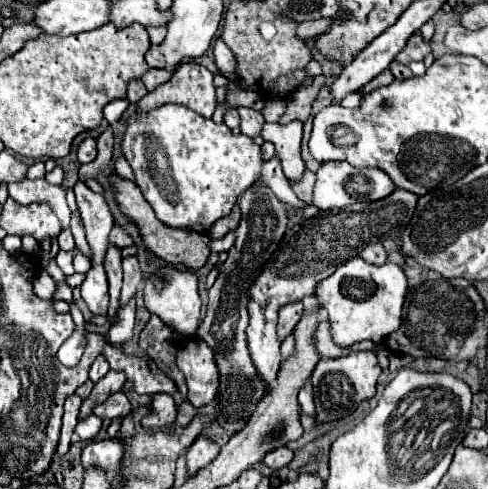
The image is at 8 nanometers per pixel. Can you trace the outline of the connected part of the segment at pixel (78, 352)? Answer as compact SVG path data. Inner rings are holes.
M71 302L71 316L73 316L77 328L75 328L73 335L63 343L57 352L58 360L67 367L77 365L86 346L85 333L87 328L85 328L85 318L83 318L83 314L77 310L77 306L73 302Z

